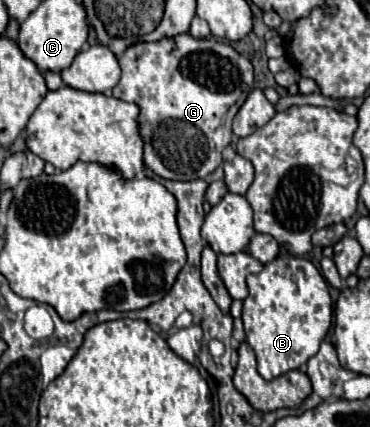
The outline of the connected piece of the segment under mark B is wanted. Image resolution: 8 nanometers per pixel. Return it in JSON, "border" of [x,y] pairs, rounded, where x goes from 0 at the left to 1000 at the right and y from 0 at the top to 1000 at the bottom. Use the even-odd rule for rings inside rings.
{"border":[[[757,597],[719,616],[708,639],[670,644],[665,663],[676,691],[659,700],[654,752],[670,808],[697,841],[697,874],[735,892],[827,855],[897,761],[897,696],[865,630],[832,607]]]}

